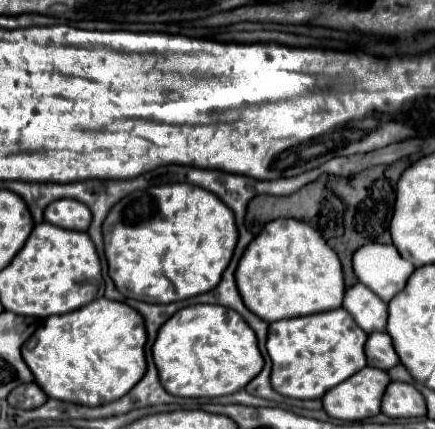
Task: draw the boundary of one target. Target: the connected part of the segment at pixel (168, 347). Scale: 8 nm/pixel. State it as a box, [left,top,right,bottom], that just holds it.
[151,304,263,398]

